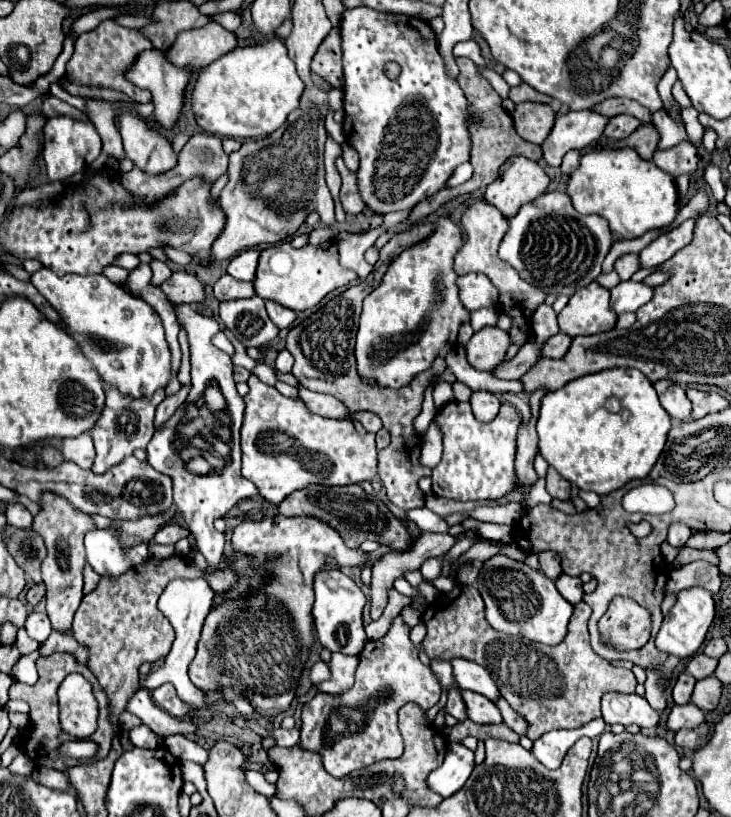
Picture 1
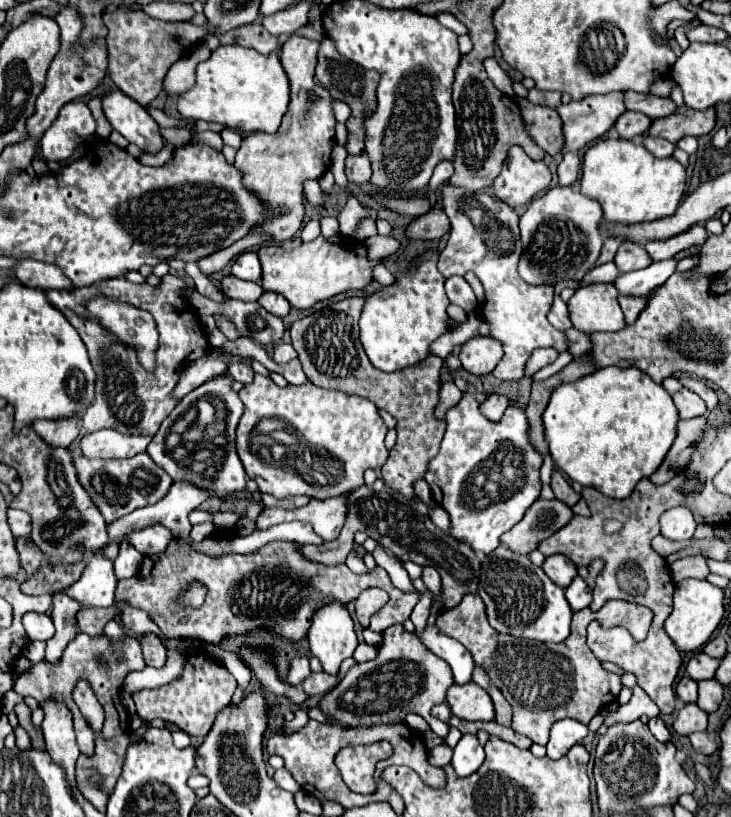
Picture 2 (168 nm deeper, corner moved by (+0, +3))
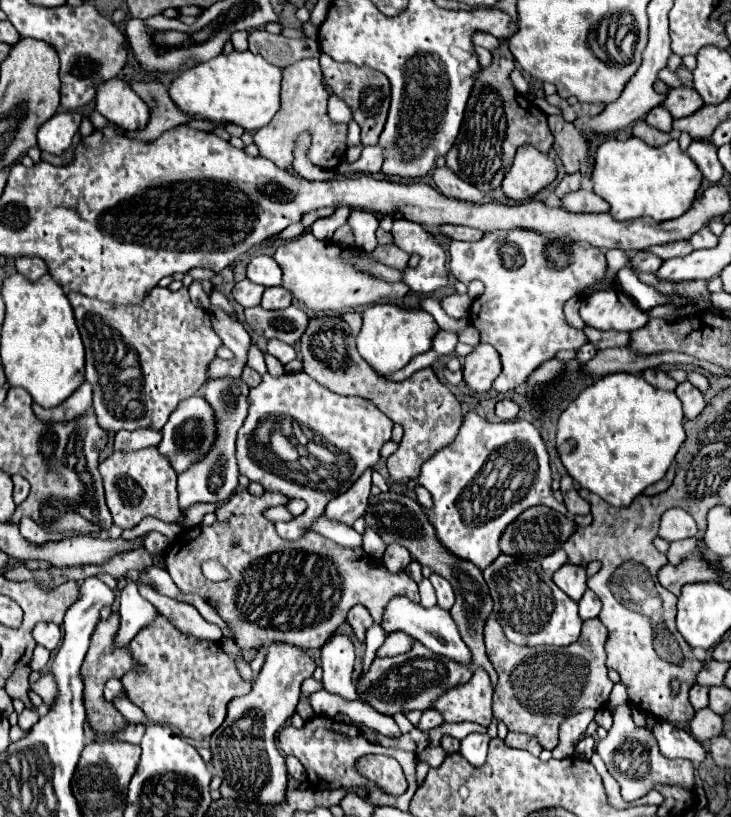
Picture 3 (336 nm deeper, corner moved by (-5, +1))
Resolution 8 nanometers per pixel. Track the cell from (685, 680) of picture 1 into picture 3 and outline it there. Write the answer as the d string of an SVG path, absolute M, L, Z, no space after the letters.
M694 684L692 690L690 690L690 702L692 702L692 706L694 706L696 710L708 706L708 688Z

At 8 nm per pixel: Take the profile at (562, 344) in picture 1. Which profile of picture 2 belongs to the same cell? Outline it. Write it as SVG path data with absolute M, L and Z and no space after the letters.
M569 328L569 330L565 330L565 334L567 334L567 340L569 340L567 352L573 354L573 360L579 360L583 354L587 354L587 350L591 348L591 342L589 342L589 336L585 332Z

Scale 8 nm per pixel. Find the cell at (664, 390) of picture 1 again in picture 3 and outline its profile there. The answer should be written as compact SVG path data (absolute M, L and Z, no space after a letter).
M682 382L682 384L676 388L676 396L682 400L684 418L686 418L686 420L696 418L696 416L704 410L704 406L706 406L702 392L700 392L696 386L688 384L688 382Z

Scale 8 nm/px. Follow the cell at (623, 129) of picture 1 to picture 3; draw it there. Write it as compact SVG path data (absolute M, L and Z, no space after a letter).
M656 106L646 114L646 122L662 132L670 132L672 130L672 114L664 108L664 106Z

